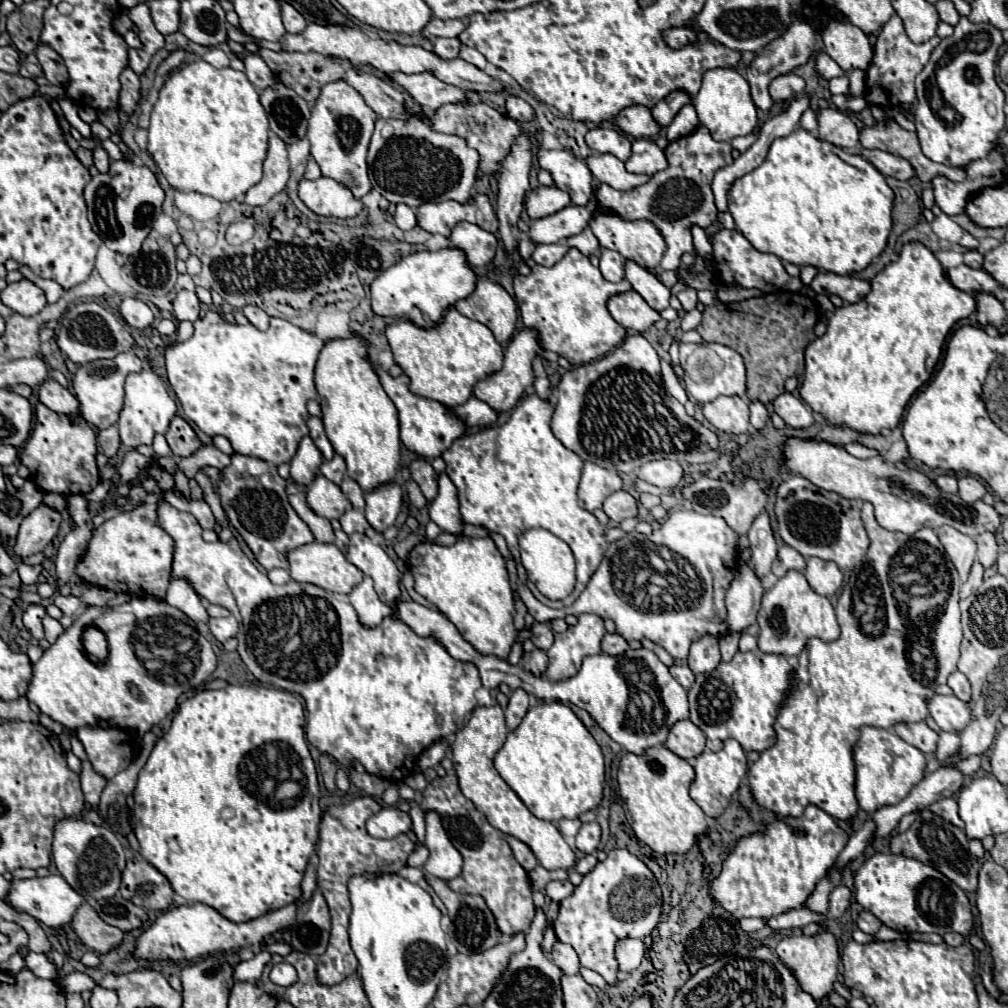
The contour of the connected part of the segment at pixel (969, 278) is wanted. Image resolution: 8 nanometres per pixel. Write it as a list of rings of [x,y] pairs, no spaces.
[[[960,265],[960,267],[954,267],[954,269],[948,269],[946,271],[950,281],[954,283],[954,287],[966,291],[966,293],[994,293],[996,287],[1000,287],[1000,283],[986,271],[982,269],[972,269],[968,265]]]

